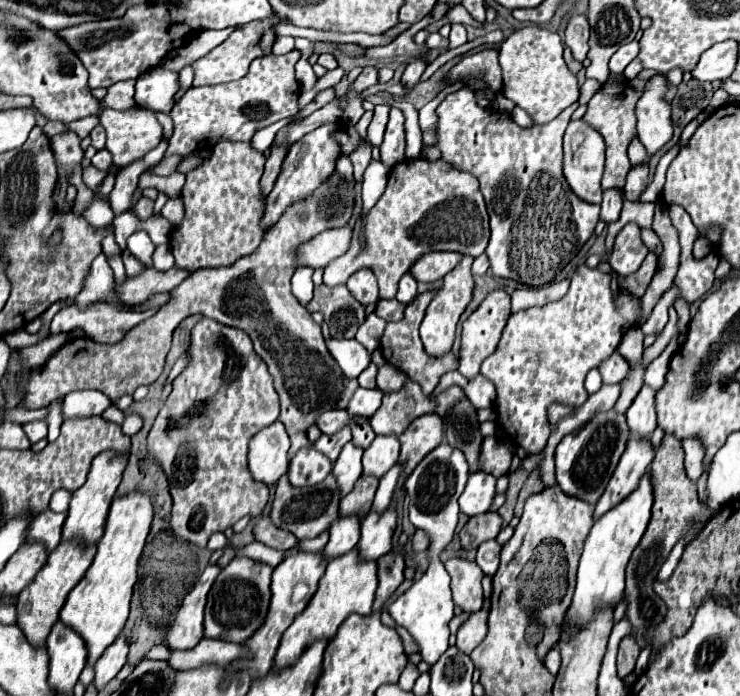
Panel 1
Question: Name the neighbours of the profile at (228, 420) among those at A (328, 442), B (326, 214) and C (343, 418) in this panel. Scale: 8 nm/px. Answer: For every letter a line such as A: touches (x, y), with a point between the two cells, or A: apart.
A: apart
B: touches (255, 353)
C: apart

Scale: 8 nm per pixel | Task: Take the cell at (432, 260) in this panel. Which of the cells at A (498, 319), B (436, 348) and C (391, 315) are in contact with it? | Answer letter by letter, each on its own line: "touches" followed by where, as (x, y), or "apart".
A: apart
B: touches (453, 268)
C: apart

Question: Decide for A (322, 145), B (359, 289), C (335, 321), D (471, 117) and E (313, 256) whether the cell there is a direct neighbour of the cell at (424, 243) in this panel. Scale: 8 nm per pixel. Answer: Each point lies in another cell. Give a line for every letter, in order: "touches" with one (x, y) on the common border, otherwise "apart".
A: apart
B: touches (373, 273)
C: touches (334, 285)
D: touches (481, 193)
E: touches (347, 250)

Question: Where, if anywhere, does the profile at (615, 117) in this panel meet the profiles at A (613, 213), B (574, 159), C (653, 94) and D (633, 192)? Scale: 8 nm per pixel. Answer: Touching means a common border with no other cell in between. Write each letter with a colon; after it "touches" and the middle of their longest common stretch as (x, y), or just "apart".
A: touches (613, 188)
B: touches (604, 149)
C: touches (635, 114)
D: touches (625, 178)

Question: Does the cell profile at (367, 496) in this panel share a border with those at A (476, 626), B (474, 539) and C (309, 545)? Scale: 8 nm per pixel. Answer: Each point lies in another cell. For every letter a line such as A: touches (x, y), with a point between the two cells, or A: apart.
A: apart
B: apart
C: apart

